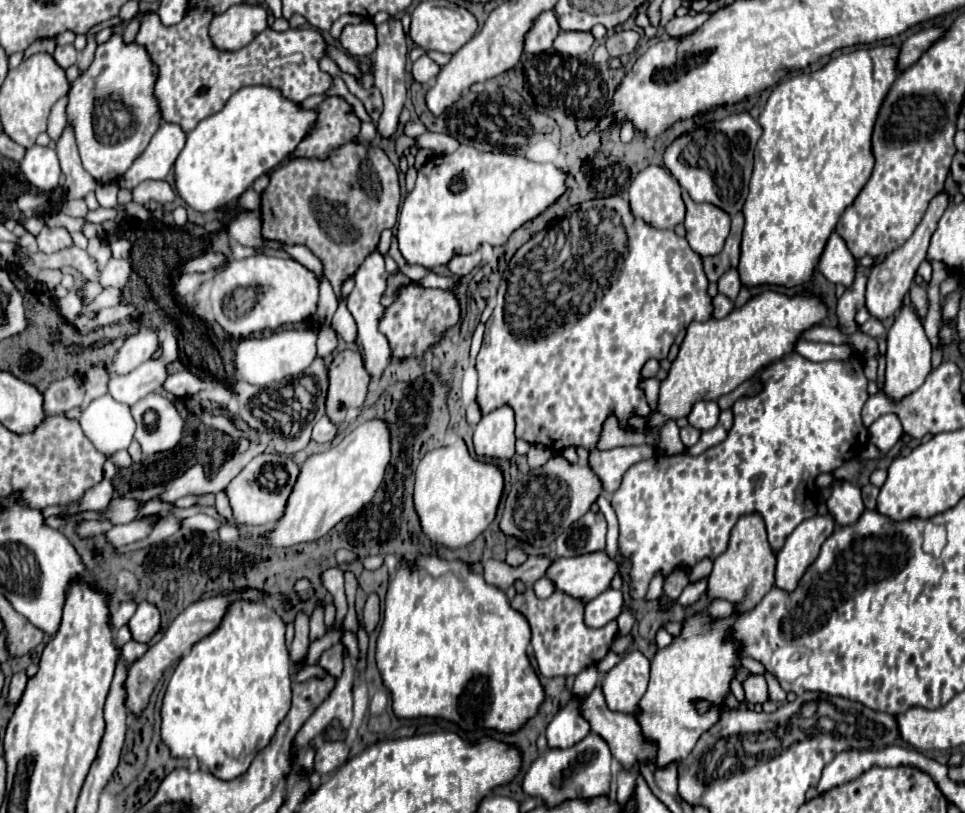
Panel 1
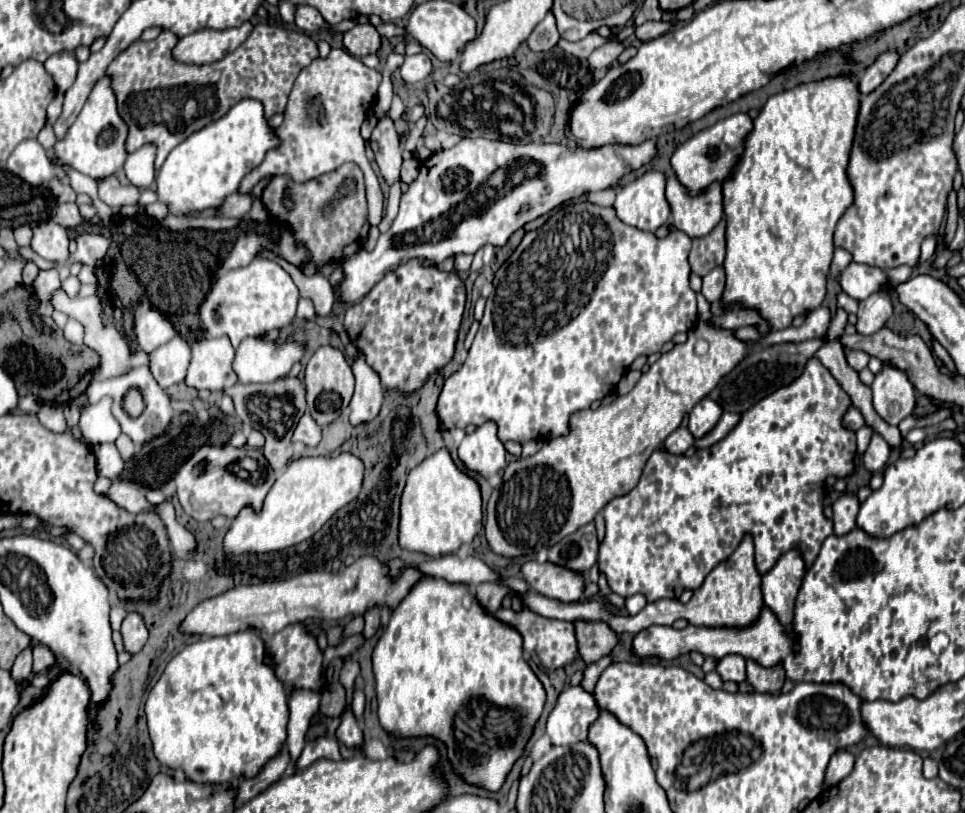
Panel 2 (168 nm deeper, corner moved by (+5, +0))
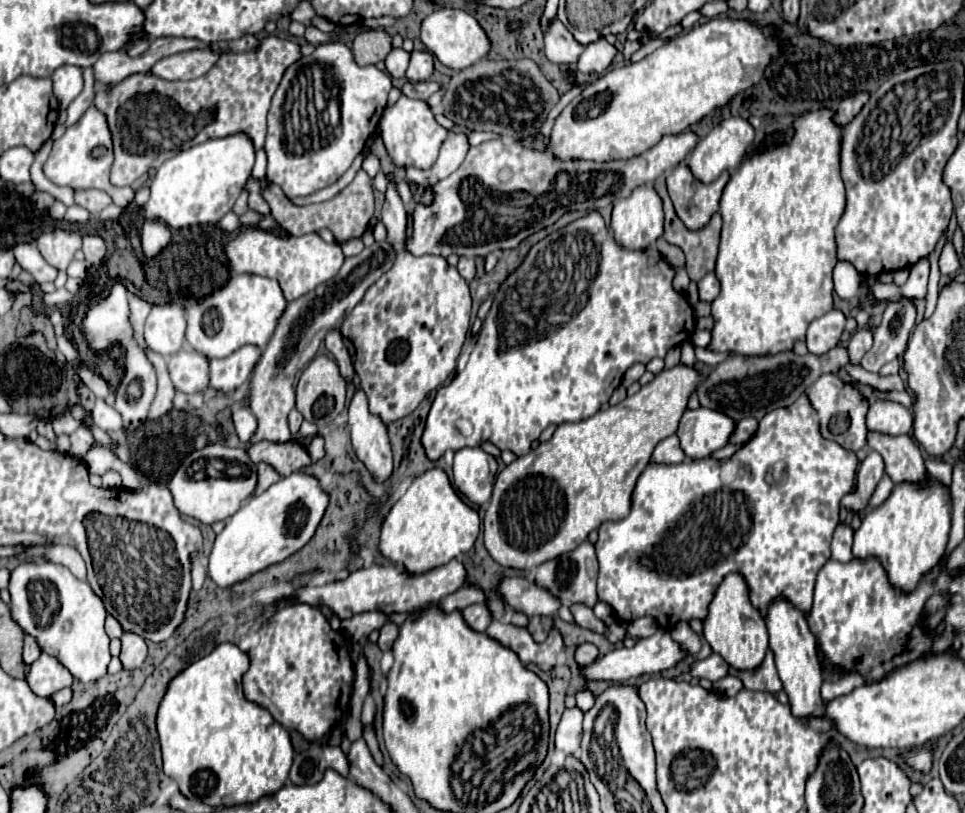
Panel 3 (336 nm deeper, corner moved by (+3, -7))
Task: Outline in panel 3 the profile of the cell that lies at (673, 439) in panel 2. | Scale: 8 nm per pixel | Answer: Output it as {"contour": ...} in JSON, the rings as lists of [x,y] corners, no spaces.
{"contour":[[[671,435],[659,441],[659,445],[653,451],[653,461],[655,463],[683,463],[685,461],[685,453],[681,451],[677,435]]]}

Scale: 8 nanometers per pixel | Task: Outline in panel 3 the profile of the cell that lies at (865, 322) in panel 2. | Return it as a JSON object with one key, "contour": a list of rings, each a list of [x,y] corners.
{"contour":[[[871,323],[863,329],[857,329],[847,345],[847,351],[851,355],[851,363],[859,363],[861,357],[869,351],[869,347],[873,345],[873,327]]]}

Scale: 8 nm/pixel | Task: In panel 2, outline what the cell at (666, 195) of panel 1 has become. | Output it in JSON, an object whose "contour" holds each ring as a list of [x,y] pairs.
{"contour":[[[649,170],[641,178],[617,190],[613,204],[619,220],[645,232],[667,224],[671,208],[665,200],[665,174]]]}

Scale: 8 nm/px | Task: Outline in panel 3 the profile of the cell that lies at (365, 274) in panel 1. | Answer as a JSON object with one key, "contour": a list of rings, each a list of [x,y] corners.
{"contour":[[[361,387],[349,403],[349,431],[357,457],[367,465],[377,481],[387,479],[393,469],[387,427],[379,415],[369,411],[369,401]]]}

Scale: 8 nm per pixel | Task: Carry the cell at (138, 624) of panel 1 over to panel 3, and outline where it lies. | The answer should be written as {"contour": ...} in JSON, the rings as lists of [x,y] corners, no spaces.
{"contour":[[[125,631],[121,635],[121,663],[125,669],[137,669],[147,657],[147,643],[141,635]]]}

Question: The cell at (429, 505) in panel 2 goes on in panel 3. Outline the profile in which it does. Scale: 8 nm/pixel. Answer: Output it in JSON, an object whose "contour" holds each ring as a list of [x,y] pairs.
{"contour":[[[439,467],[435,469],[429,469],[425,471],[423,475],[419,475],[411,487],[407,489],[407,493],[391,507],[389,515],[385,517],[383,521],[383,529],[381,529],[381,543],[379,543],[379,549],[381,553],[393,561],[393,563],[403,563],[405,569],[409,573],[425,573],[429,569],[435,569],[435,567],[441,567],[445,563],[449,563],[451,559],[455,559],[459,553],[467,553],[477,535],[481,531],[481,519],[477,515],[475,509],[471,509],[453,489],[447,473]]]}

